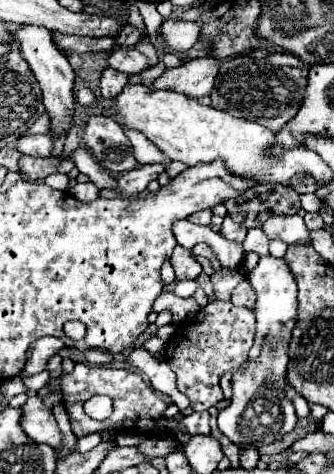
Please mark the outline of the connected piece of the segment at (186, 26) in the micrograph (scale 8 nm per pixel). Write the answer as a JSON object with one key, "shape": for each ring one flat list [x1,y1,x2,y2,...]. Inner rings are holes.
{"shape":[[164,19,160,25,160,37,164,39,164,45,176,53,192,48,198,39,198,33,200,33,200,27,196,23]]}

